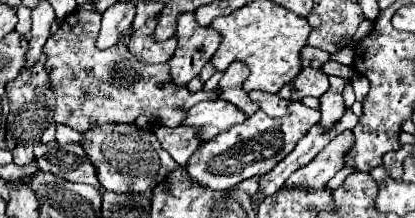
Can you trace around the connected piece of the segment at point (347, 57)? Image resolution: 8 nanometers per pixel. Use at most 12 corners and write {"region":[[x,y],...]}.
{"region":[[348,47],[331,55],[331,60],[344,65],[354,62],[355,52]]}

